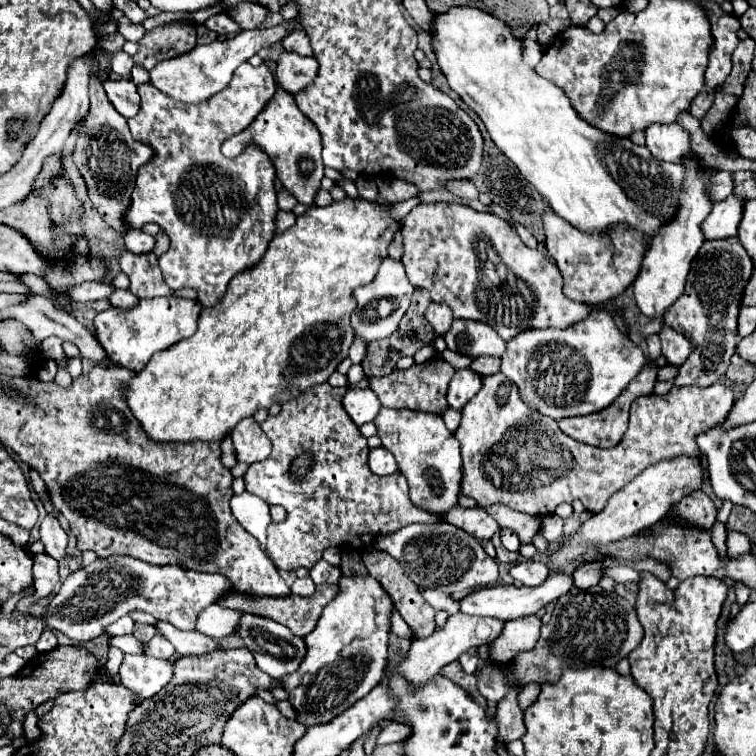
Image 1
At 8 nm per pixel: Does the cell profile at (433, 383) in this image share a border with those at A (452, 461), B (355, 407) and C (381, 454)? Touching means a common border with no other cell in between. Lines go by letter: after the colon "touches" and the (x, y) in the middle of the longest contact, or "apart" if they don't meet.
A: touches (412, 409)
B: touches (376, 396)
C: apart

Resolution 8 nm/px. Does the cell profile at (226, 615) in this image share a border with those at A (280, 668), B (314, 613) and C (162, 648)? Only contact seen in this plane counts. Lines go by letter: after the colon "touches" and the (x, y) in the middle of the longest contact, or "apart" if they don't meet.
A: touches (238, 621)
B: touches (231, 608)
C: apart

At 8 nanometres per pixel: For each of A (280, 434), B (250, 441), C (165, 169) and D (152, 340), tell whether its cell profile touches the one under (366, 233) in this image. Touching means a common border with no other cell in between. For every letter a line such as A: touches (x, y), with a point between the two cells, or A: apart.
A: touches (303, 391)
B: touches (239, 422)
C: touches (238, 273)
D: touches (174, 343)

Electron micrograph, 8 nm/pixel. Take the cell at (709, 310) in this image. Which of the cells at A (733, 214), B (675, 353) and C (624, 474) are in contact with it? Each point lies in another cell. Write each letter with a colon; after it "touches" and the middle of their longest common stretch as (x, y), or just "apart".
A: touches (721, 238)
B: touches (685, 337)
C: touches (698, 386)

